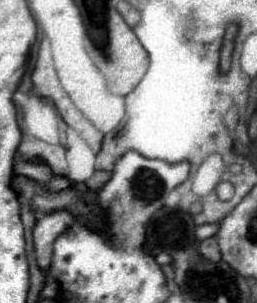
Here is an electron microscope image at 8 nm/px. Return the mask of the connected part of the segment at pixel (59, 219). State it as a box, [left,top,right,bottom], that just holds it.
[33,210,75,272]

